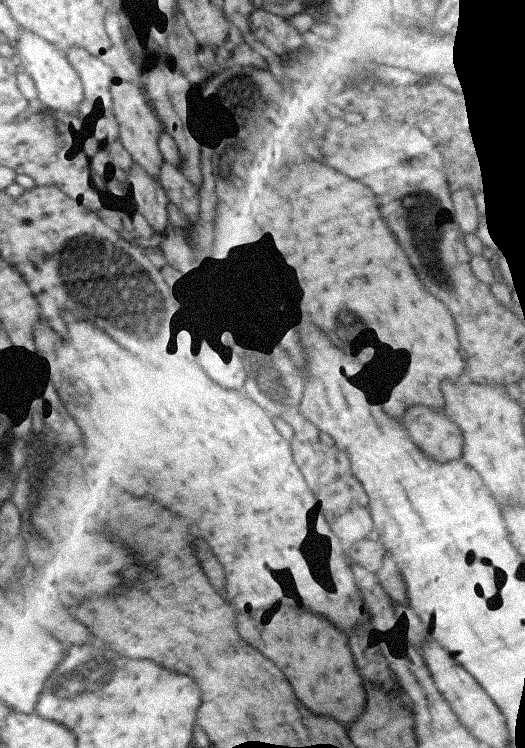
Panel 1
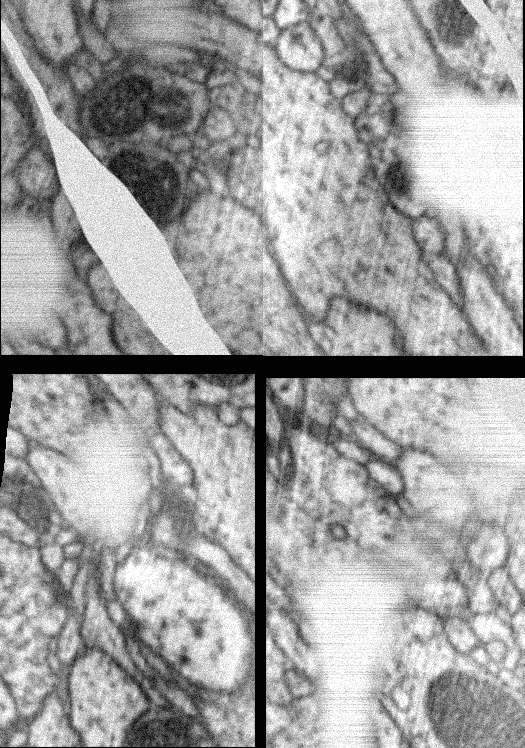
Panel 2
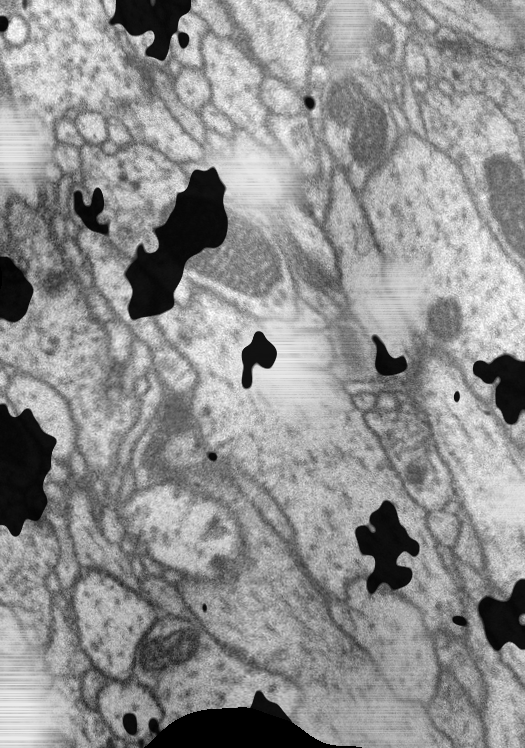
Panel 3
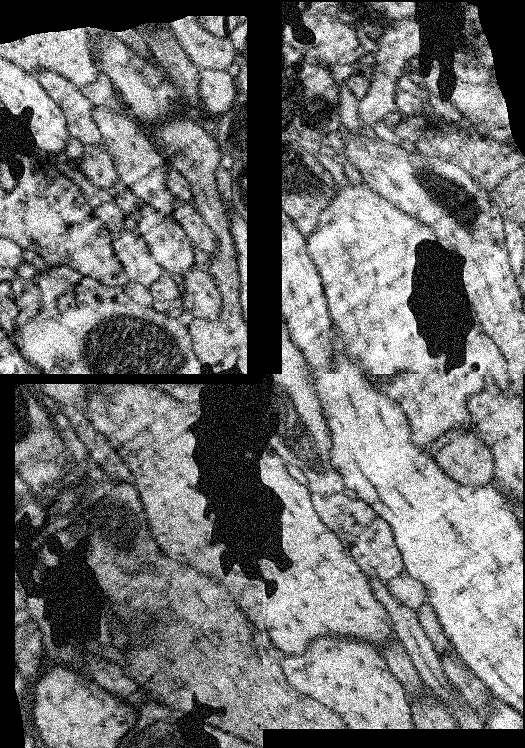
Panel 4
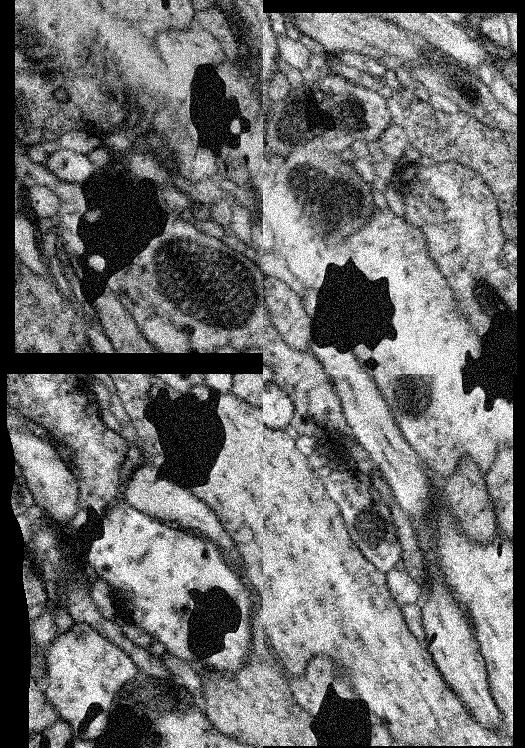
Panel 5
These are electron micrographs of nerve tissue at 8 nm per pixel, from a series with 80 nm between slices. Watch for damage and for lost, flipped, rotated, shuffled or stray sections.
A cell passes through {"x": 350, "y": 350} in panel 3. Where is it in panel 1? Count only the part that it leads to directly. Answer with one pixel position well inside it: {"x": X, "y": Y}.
{"x": 272, "y": 380}

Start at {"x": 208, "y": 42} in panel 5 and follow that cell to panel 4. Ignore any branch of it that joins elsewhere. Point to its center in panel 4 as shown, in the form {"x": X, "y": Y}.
{"x": 76, "y": 110}

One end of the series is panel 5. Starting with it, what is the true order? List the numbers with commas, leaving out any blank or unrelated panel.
5, 2, 3, 1, 4

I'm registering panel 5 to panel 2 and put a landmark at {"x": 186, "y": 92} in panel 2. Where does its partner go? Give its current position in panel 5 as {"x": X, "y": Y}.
{"x": 363, "y": 98}

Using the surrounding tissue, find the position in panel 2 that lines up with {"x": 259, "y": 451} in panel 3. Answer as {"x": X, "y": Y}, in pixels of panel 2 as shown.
{"x": 248, "y": 547}

